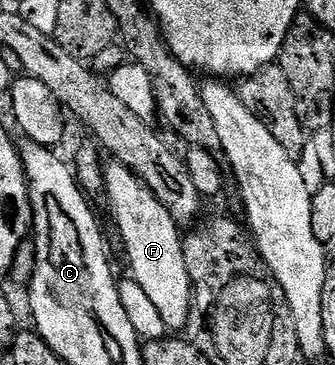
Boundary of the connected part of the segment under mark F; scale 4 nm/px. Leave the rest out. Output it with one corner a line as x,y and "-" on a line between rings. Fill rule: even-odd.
112,159
103,166
104,179
102,182
103,196
108,196
108,209
112,212
112,221
116,224
116,229
120,232
120,237
124,240
124,253
128,256
128,265
132,268
130,277
141,285
146,291
147,298
154,303
155,310
162,315
162,322
168,331
174,329
183,330
188,324
190,307
192,306
192,284
188,278
188,268
184,262
184,242
182,240
182,229
170,211
158,203
155,195
145,187
124,166

